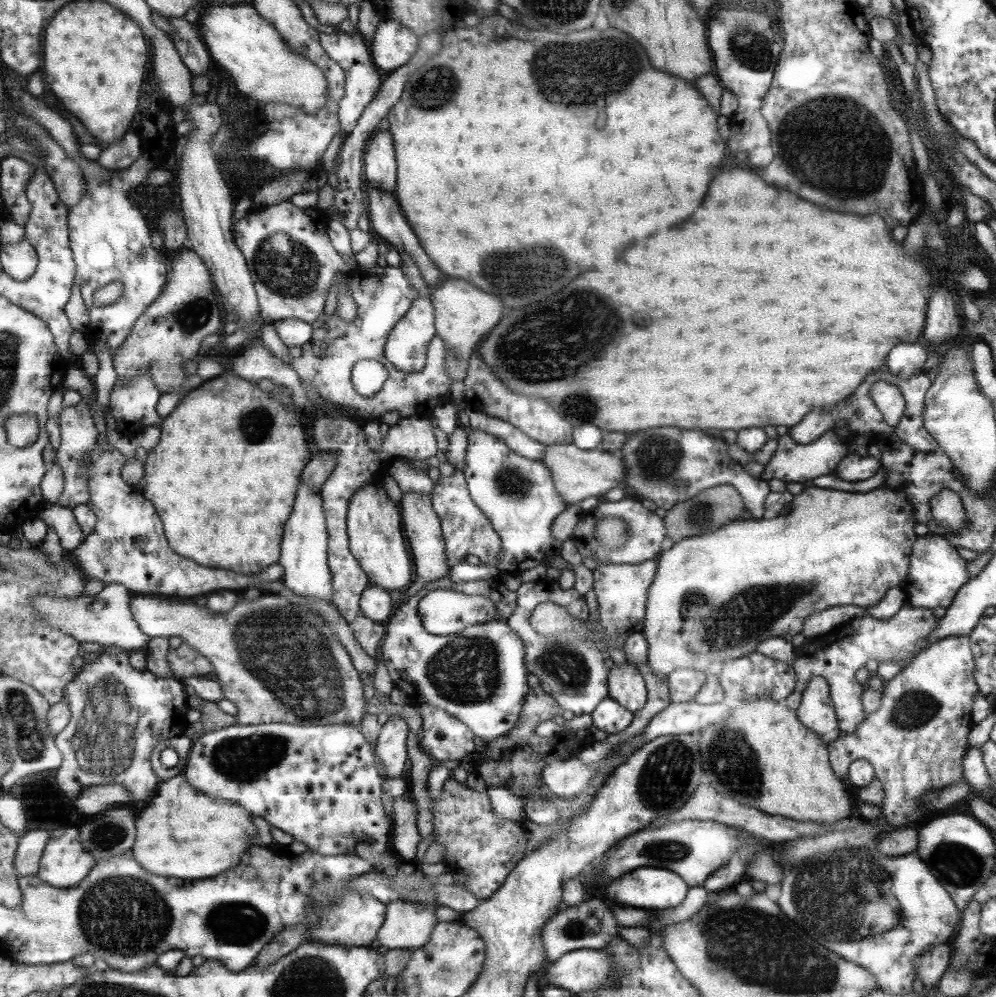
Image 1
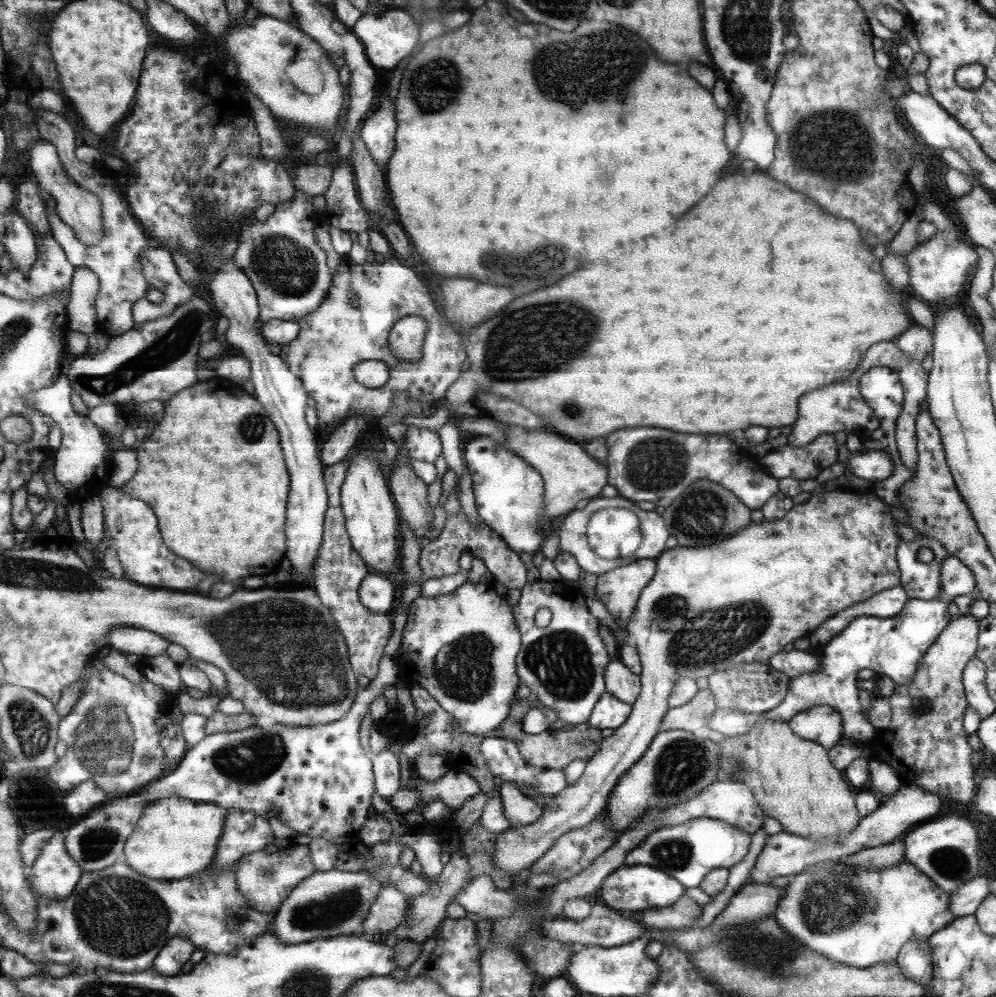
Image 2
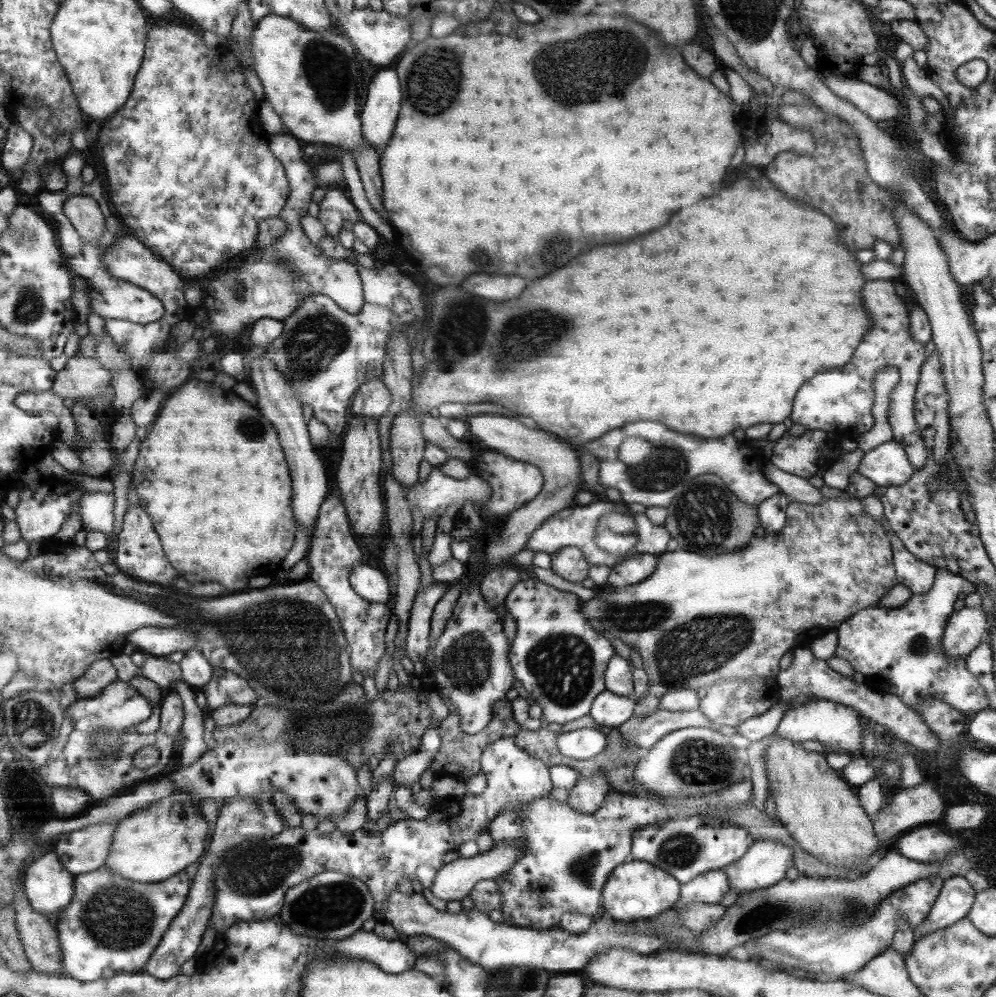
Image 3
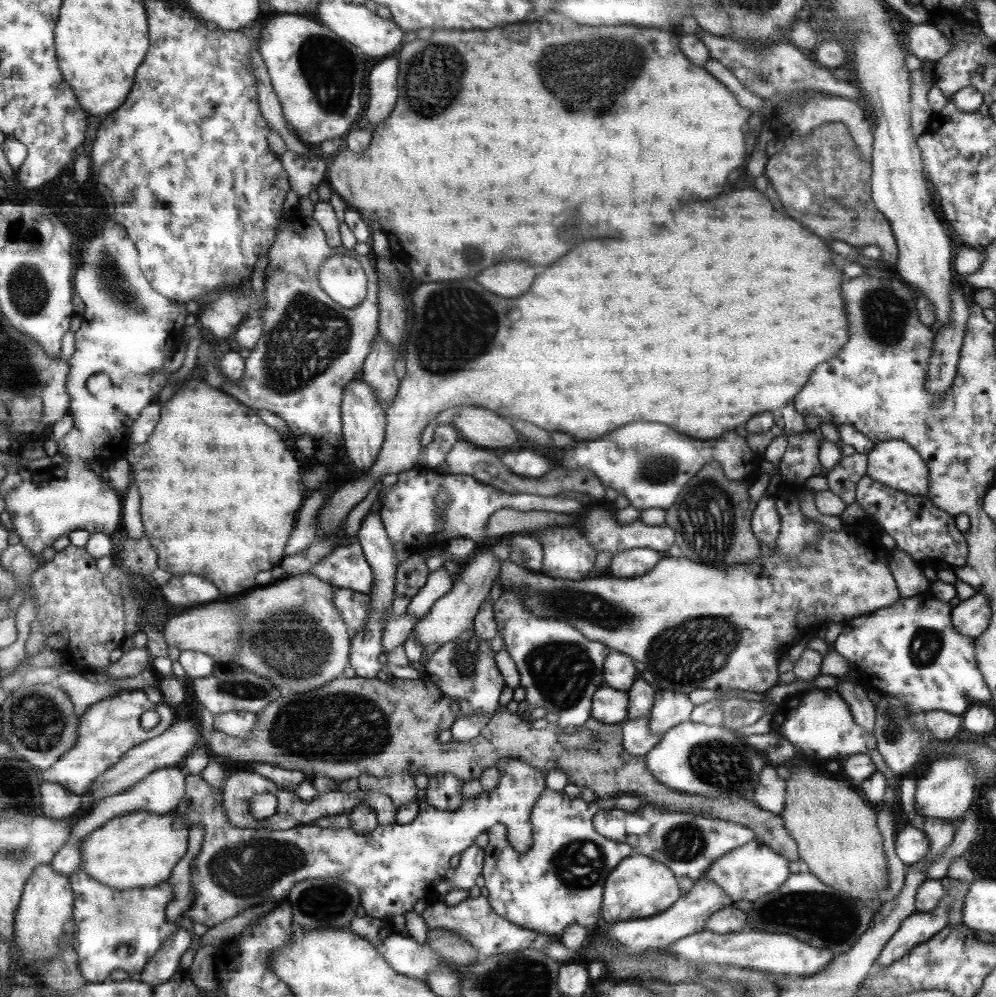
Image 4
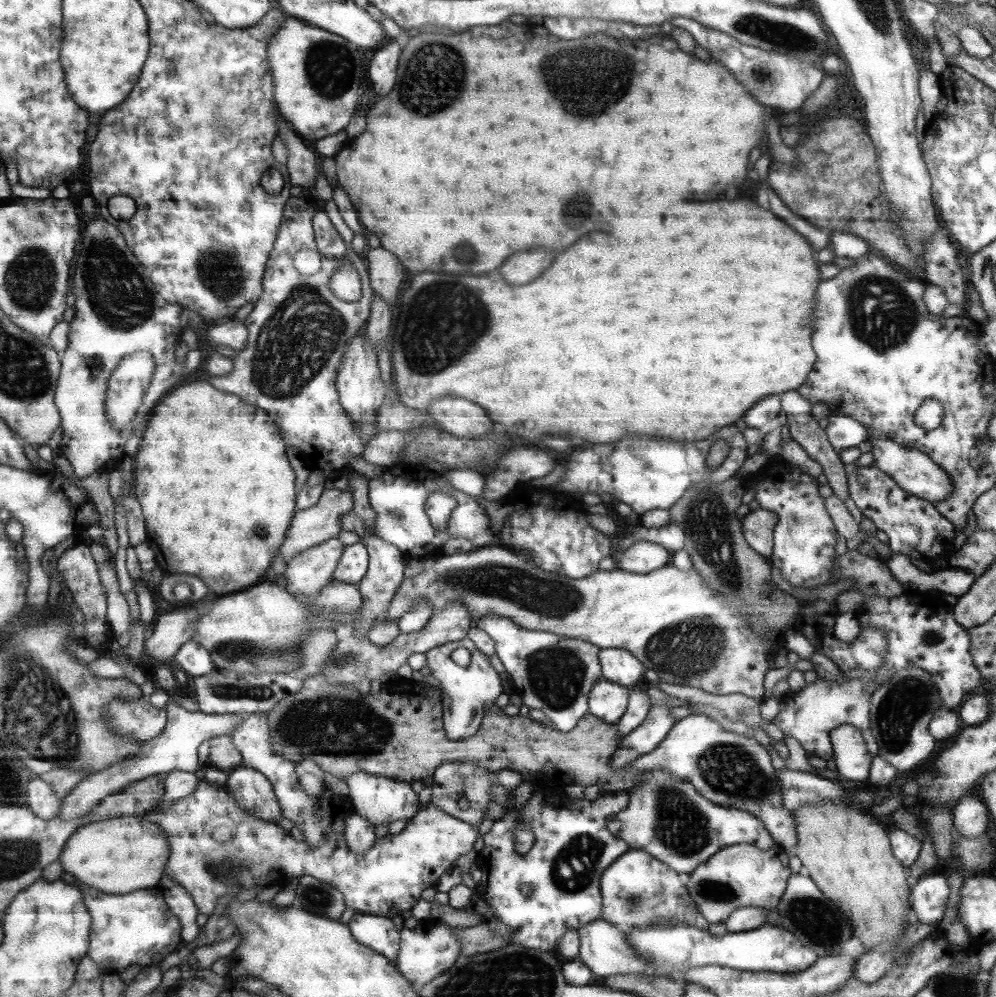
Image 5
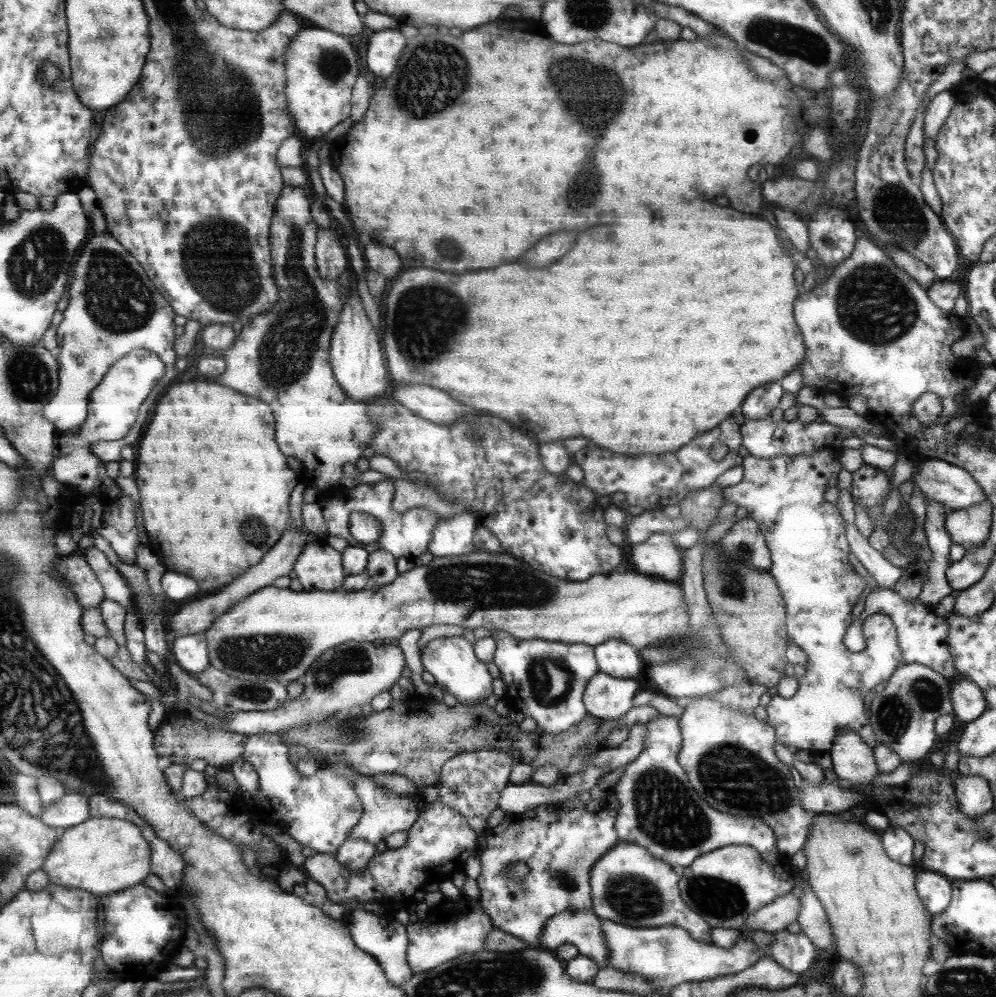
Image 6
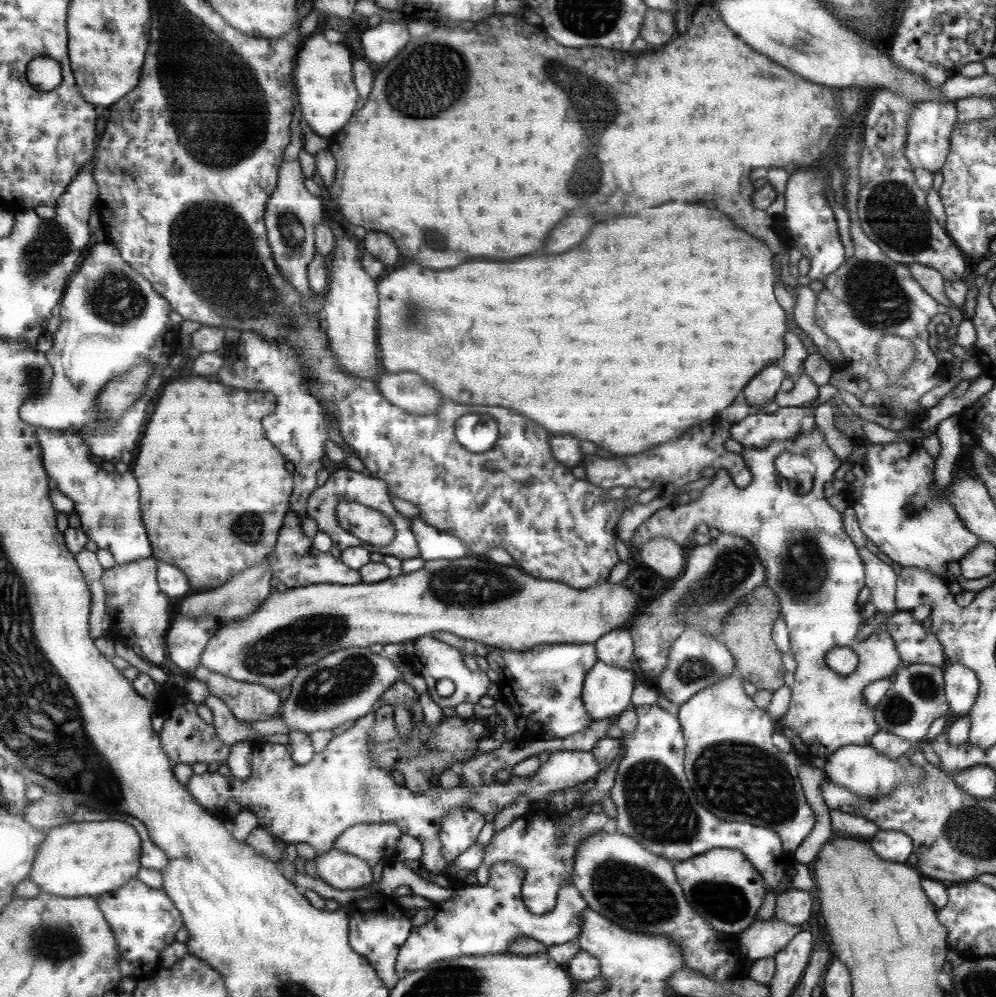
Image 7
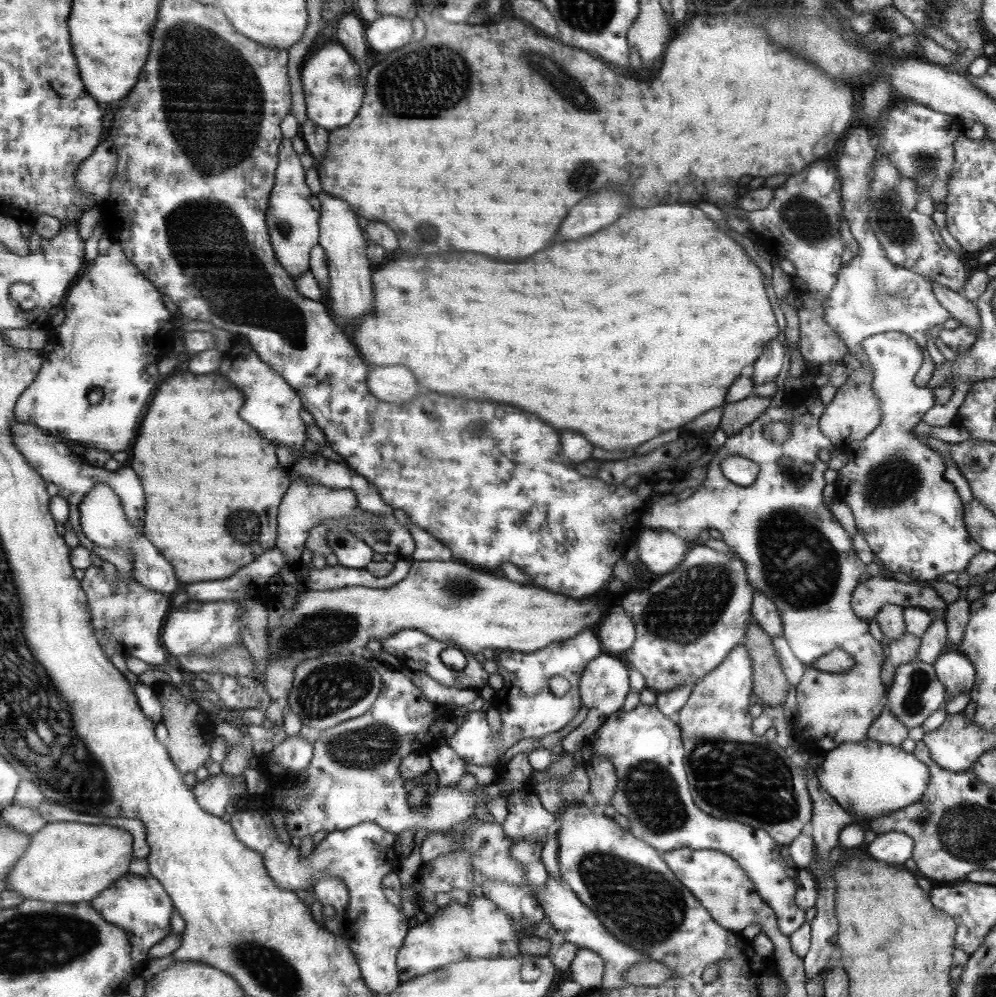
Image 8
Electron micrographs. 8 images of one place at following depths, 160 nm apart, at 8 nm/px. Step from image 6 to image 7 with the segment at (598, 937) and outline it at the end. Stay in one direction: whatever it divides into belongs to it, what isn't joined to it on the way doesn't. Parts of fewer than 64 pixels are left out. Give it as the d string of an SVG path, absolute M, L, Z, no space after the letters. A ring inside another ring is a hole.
M497 862L489 870L489 878L484 885L463 885L455 889L454 895L445 901L434 904L435 918L420 926L413 926L405 942L399 947L394 969L399 979L411 972L425 968L435 961L453 959L460 956L483 956L483 954L505 954L509 946L519 937L530 938L547 948L575 941L582 926L582 912L587 908L584 897L569 881L565 881L557 892L557 900L550 912L542 915L532 913L522 902L523 870L513 862Z

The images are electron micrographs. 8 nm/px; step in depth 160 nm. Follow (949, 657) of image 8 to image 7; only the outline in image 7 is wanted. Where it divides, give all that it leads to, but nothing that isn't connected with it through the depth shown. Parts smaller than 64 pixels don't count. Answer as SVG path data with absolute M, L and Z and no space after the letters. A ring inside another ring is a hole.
M946 661L941 669L948 709L960 717L967 716L978 695L978 677L956 662Z

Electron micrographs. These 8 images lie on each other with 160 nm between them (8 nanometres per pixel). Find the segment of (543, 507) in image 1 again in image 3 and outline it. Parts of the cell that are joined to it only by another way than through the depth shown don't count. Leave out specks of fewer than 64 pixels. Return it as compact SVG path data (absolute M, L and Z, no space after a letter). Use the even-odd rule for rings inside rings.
M481 452L481 456L477 459L471 473L481 477L491 490L491 497L486 502L485 516L497 517L502 522L505 516L517 511L518 508L533 500L542 491L542 472L535 465L515 459L511 460L503 454L497 454L497 452Z

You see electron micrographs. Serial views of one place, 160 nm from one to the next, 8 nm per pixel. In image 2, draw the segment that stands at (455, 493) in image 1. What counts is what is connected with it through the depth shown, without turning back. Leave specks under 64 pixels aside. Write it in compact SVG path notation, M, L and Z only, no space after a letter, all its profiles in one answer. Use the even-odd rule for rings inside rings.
M458 511L455 515L447 515L445 524L437 539L428 541L420 548L418 565L420 566L423 578L435 578L436 576L449 576L455 572L459 572L457 559L461 552L467 551L473 555L477 555L489 571L493 580L503 584L505 588L523 588L526 583L525 569L526 559L516 552L513 552L505 541L493 529L487 525L470 524L469 517Z

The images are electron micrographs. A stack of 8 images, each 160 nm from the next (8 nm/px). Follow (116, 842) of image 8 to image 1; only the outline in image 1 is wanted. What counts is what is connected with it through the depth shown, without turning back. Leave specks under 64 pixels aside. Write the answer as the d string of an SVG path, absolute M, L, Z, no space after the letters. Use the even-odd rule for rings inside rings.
M176 775L160 784L153 800L139 813L137 839L132 850L139 864L157 876L181 880L210 879L233 867L239 855L256 844L258 833L250 820L251 817L246 816L238 804L205 796L187 782L187 778Z

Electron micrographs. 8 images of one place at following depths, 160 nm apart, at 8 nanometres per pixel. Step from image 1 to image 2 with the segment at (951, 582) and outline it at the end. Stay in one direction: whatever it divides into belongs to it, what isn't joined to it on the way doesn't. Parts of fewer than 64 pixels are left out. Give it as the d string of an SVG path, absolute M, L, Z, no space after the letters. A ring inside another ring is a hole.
M918 537L911 542L899 539L897 546L897 562L900 569L900 585L908 599L933 599L941 591L941 564L947 558L945 545L937 540ZM925 546L933 552L929 563L917 560L919 548Z

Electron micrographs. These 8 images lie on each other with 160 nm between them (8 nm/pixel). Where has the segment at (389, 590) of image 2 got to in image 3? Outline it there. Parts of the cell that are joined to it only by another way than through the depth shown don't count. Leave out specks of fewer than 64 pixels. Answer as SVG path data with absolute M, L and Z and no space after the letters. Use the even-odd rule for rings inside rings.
M359 562L350 568L349 581L354 591L363 597L363 600L386 603L389 591L385 572L379 572L375 568Z

